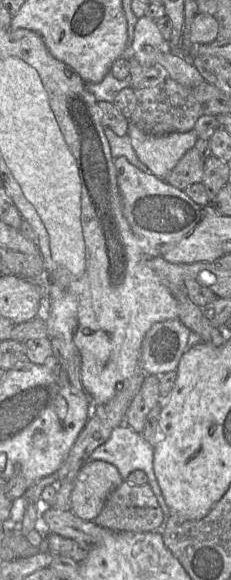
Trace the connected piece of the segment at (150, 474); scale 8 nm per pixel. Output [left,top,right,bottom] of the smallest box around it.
[88,422,171,519]

